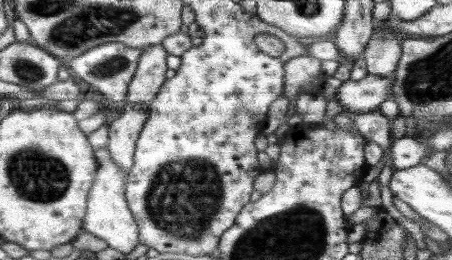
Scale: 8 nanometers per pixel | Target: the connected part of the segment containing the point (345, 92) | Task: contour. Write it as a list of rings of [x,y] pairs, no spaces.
[[[367,75],[360,81],[345,81],[333,99],[345,107],[347,113],[365,113],[379,107],[383,101],[391,97],[394,75]]]

